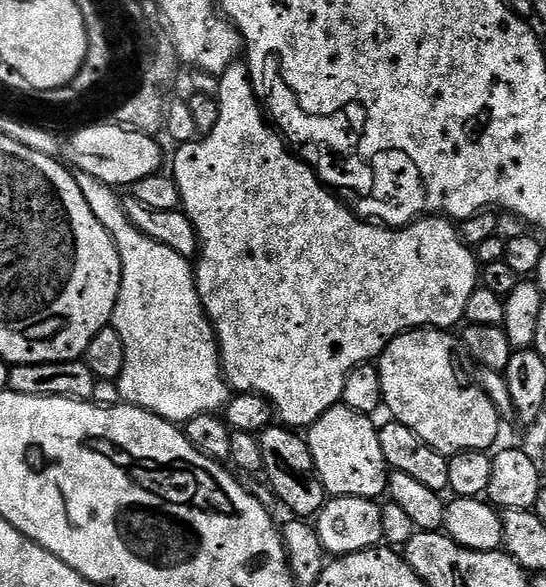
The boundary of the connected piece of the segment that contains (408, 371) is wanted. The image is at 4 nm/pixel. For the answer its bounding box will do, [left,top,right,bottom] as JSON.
[377,328,499,453]

